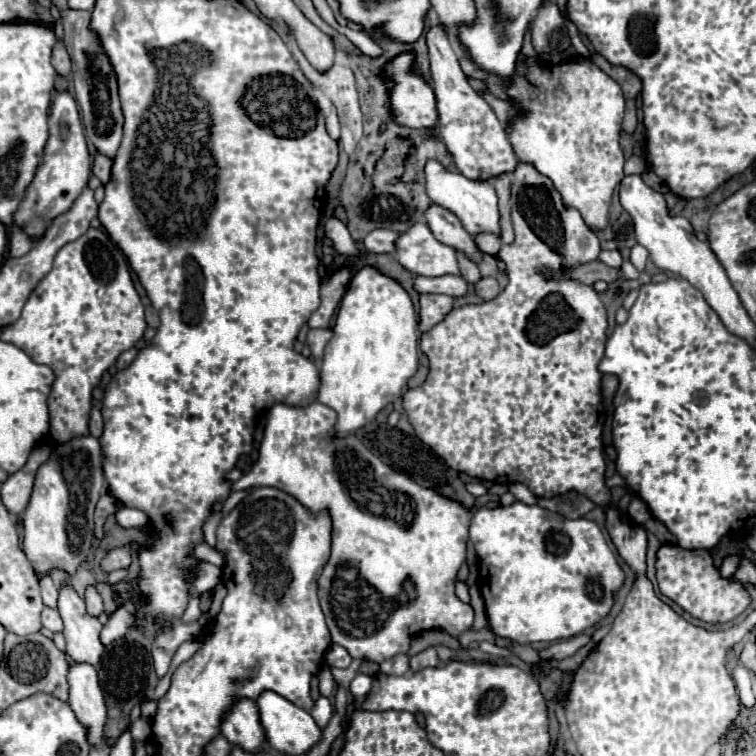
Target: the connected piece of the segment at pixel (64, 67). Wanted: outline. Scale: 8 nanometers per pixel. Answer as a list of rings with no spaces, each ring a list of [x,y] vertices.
[[[62,40],[56,42],[54,46],[54,52],[52,52],[52,66],[58,74],[62,76],[68,76],[70,74],[70,58],[68,58],[68,52],[66,52],[66,46]]]

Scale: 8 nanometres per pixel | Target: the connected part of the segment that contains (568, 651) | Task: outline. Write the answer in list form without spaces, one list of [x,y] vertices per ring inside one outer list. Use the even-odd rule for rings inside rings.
[[[578,634],[578,636],[570,638],[570,640],[560,640],[560,642],[550,644],[548,648],[540,650],[540,656],[542,656],[544,660],[552,660],[552,658],[562,660],[562,658],[572,656],[578,648],[582,648],[582,646],[584,646],[584,644],[588,644],[590,640],[592,640],[592,638],[590,638],[590,634]]]

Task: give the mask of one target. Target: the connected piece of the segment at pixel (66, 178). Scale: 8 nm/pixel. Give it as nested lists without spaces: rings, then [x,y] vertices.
[[[68,90],[56,92],[50,108],[50,138],[44,148],[44,162],[36,170],[34,182],[26,190],[26,196],[14,216],[14,222],[22,226],[32,238],[40,238],[46,230],[46,222],[66,212],[74,198],[86,188],[90,178],[90,154],[84,138],[84,126],[78,114],[78,104]]]

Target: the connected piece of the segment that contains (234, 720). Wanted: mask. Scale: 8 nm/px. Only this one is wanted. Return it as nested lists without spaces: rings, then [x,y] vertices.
[[[236,698],[234,706],[222,716],[220,732],[232,742],[248,752],[258,752],[264,748],[264,730],[260,726],[256,702],[250,698]]]

